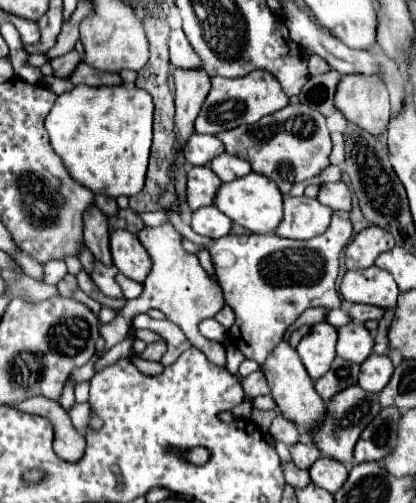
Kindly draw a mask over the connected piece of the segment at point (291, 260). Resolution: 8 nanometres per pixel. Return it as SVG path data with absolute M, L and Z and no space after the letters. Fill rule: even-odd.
M334 216L328 230L312 240L288 240L276 234L230 234L212 244L212 248L224 248L226 252L234 254L234 266L216 266L216 276L222 286L224 300L236 316L234 326L228 330L228 338L246 358L264 364L264 358L272 352L272 346L282 340L284 332L306 308L326 308L326 322L330 322L334 328L350 322L348 314L340 309L342 302L336 292L340 252L348 244L350 236L350 220Z

